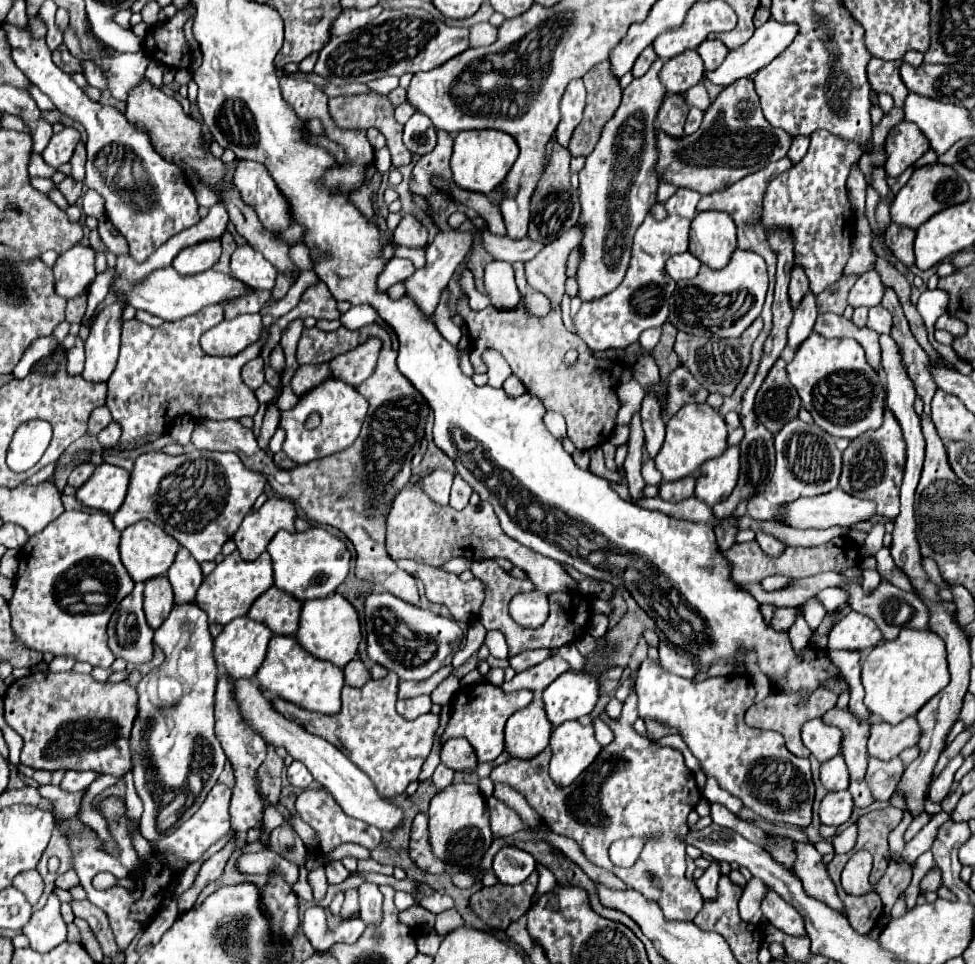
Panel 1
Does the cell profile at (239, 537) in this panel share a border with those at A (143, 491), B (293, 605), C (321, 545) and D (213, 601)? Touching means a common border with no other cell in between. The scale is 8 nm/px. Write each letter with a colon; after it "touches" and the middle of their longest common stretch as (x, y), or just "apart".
A: touches (241, 523)
B: apart
C: touches (275, 533)
D: touches (249, 560)

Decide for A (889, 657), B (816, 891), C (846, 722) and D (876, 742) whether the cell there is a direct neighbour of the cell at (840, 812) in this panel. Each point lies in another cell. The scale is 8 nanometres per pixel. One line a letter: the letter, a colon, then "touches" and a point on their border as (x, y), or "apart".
A: apart
B: apart
C: touches (852, 797)
D: apart

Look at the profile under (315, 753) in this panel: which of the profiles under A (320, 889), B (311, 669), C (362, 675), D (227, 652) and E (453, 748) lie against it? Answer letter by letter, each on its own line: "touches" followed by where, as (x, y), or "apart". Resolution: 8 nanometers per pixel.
A: apart
B: touches (259, 687)
C: apart
D: touches (243, 678)
E: apart

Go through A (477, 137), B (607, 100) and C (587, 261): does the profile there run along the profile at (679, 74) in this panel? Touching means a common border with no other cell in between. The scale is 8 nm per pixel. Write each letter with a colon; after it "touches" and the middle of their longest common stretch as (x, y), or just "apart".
A: apart
B: apart
C: touches (660, 79)

